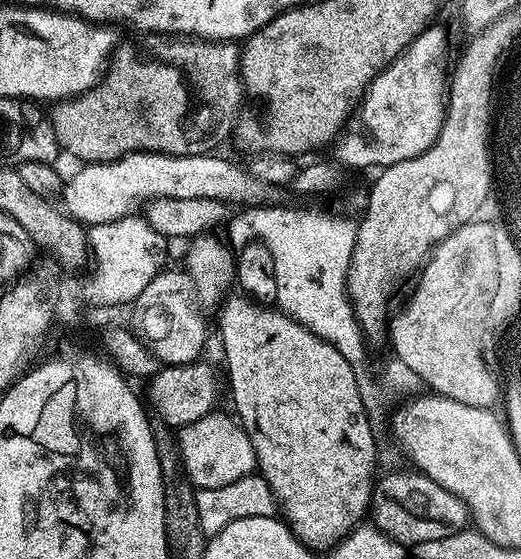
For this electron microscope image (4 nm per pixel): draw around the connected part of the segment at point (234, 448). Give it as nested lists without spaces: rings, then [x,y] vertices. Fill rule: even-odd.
[[[209,413],[204,419],[196,419],[196,423],[188,423],[177,430],[183,466],[191,484],[198,489],[228,487],[255,472],[258,459],[250,437],[243,425],[227,413]]]

